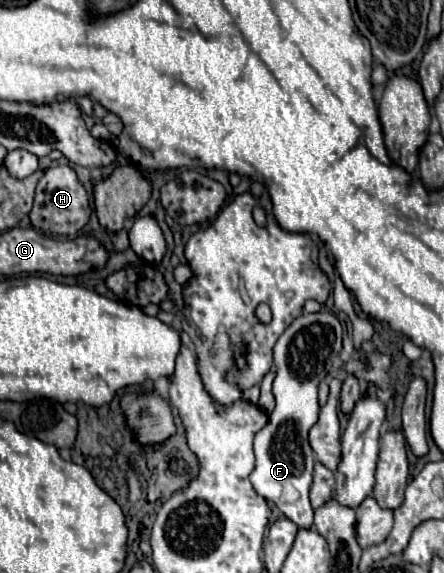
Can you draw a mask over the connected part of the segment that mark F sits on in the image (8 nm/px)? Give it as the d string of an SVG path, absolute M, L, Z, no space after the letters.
M332 312L298 316L274 346L278 372L272 392L276 396L276 408L268 416L268 424L254 438L256 468L250 474L250 482L260 496L274 502L298 528L314 528L314 510L308 500L314 452L308 444L308 430L318 420L318 384L330 372L340 350L342 324Z

